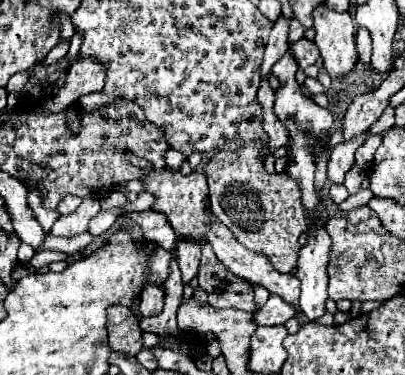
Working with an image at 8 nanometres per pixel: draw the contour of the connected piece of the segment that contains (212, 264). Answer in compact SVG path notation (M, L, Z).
M209 244L203 246L203 258L199 266L199 286L209 294L207 302L213 308L237 308L255 312L257 306L253 302L253 286L221 266L209 248Z

